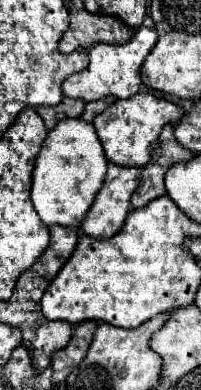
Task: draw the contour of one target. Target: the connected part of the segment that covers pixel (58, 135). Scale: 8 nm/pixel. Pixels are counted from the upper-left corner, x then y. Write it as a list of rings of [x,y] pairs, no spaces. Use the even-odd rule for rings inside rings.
[[[63,118],[55,130],[49,130],[31,174],[31,202],[39,218],[47,224],[79,228],[91,208],[107,170],[103,146],[91,122],[83,118]]]

